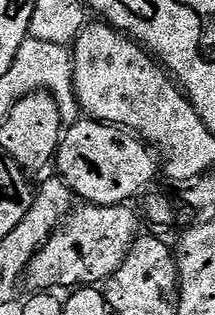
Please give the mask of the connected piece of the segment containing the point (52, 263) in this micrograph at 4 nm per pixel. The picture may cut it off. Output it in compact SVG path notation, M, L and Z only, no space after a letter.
M82 203L74 207L61 222L60 228L53 233L48 242L31 258L28 270L25 271L24 283L30 284L33 290L61 290L64 284L68 286L101 286L108 281L109 277L123 266L129 251L133 249L133 244L139 235L139 216L136 211L132 212L132 207L116 204L115 206L98 206L97 204Z

